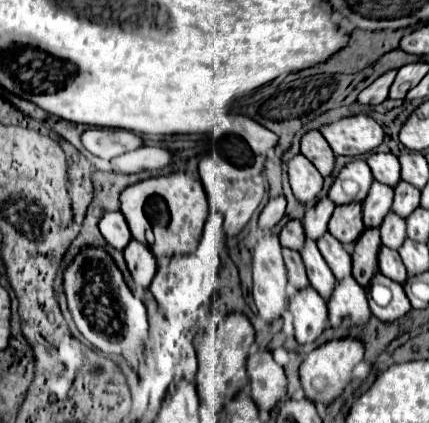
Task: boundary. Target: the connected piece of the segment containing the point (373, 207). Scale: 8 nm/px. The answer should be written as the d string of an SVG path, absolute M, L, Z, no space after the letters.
M380 182L372 184L372 190L362 204L366 228L380 228L384 214L388 214L392 208L392 194L394 194L394 188L390 186L384 186Z

